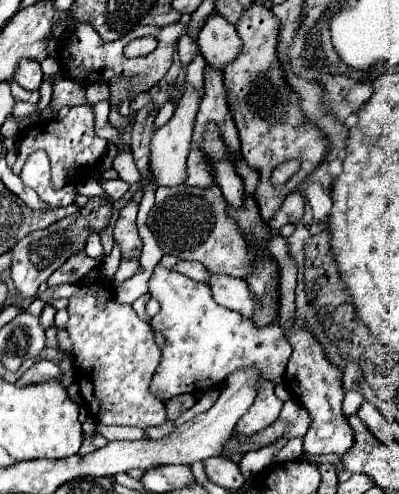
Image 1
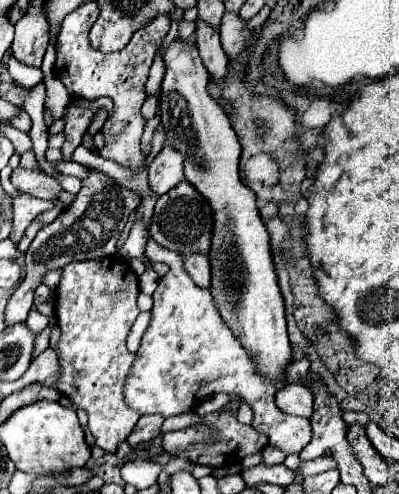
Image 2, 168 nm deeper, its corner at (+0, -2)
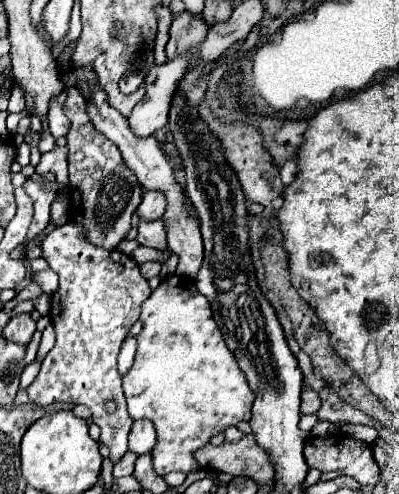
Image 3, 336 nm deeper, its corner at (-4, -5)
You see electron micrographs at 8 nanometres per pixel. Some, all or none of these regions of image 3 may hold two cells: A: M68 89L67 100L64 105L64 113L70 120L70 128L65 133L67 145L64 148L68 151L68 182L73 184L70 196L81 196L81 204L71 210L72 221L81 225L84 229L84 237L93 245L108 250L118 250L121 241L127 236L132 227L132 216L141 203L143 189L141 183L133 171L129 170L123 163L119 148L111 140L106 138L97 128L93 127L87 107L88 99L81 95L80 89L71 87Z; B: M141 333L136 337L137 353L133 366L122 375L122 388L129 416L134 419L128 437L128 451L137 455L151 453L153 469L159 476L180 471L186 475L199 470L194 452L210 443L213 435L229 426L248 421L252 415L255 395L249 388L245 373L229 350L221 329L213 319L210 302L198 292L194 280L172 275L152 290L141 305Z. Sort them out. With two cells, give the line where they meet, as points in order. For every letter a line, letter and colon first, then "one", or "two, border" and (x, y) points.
A: one
B: two, border (134, 419), (147, 418), (153, 424), (156, 441), (151, 452)

